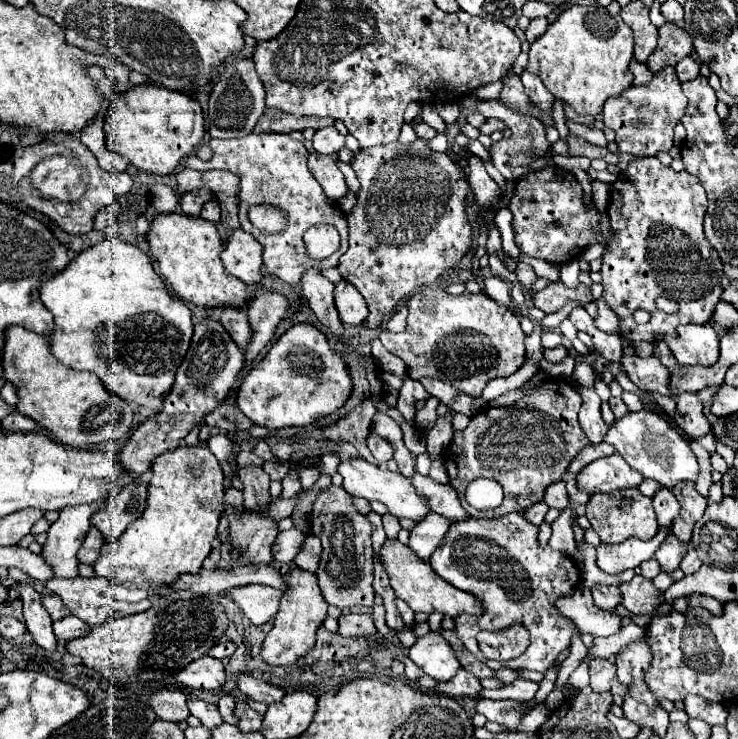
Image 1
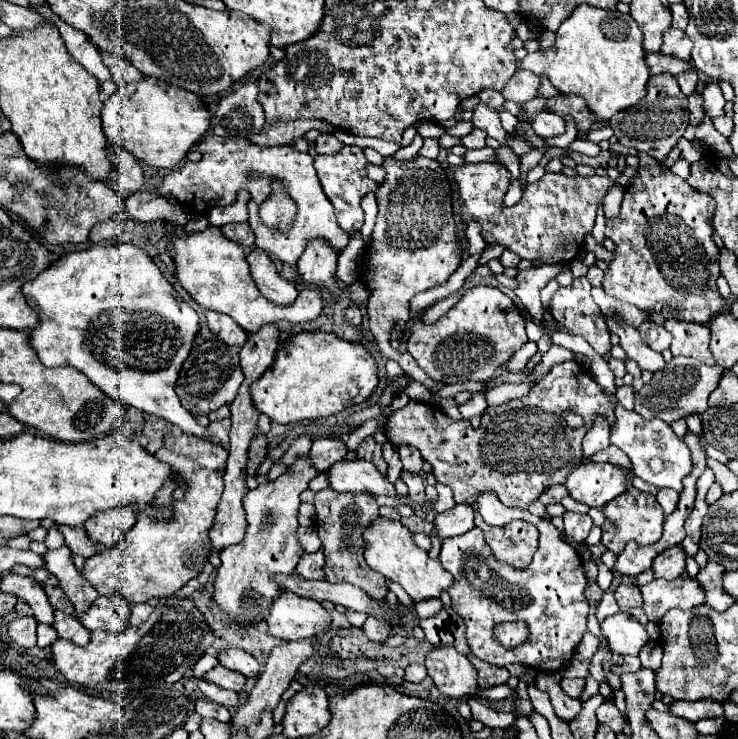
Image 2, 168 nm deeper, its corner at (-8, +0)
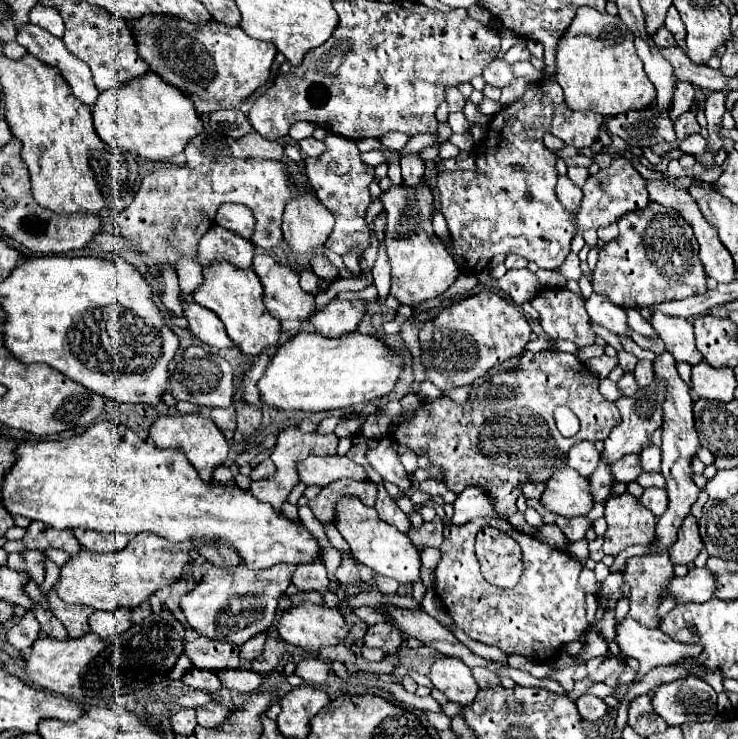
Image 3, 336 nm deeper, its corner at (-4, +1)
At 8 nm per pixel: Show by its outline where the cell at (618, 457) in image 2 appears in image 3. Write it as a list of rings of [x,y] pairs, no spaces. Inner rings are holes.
[[[625,455],[623,459],[611,463],[611,473],[619,483],[637,481],[643,469],[639,469],[639,455]]]

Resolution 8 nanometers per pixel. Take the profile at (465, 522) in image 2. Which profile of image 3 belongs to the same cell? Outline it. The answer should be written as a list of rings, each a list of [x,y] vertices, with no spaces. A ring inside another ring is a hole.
[[[473,485],[457,495],[457,501],[453,503],[453,507],[455,507],[453,525],[465,525],[475,517],[507,519],[501,513],[495,513],[495,509],[491,507],[491,497],[487,497],[487,493],[475,489]]]

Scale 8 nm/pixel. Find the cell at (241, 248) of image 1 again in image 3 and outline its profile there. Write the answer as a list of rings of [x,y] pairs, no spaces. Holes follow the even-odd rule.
[[[261,253],[253,259],[253,271],[265,287],[267,311],[283,319],[309,319],[315,311],[315,295],[299,287],[299,273],[287,265],[277,263],[271,255]]]

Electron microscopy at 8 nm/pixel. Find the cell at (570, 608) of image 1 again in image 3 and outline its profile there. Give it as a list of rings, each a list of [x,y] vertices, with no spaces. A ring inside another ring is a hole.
[[[625,617],[617,627],[617,645],[625,657],[639,661],[643,675],[659,665],[675,665],[685,659],[695,659],[703,651],[701,645],[673,641],[661,629],[643,627],[631,617]]]

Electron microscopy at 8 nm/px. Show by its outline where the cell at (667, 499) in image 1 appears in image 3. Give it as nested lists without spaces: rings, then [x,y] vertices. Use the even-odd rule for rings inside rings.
[[[649,487],[639,497],[639,503],[643,507],[647,507],[655,517],[661,517],[665,513],[665,509],[667,509],[667,491],[657,489],[657,487]]]

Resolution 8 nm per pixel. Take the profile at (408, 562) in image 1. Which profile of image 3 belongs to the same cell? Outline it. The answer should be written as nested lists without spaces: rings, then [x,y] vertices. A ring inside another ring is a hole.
[[[341,497],[341,501],[335,505],[335,525],[359,563],[371,567],[379,575],[393,577],[399,583],[415,583],[419,579],[421,561],[411,539],[393,525],[381,521],[373,507],[365,507],[357,497]]]

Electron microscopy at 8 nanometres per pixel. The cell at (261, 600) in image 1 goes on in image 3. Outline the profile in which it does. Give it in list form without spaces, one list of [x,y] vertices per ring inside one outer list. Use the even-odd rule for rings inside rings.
[[[301,603],[299,607],[287,609],[279,621],[279,635],[307,651],[341,643],[349,633],[345,615],[339,607],[321,607],[315,603]]]

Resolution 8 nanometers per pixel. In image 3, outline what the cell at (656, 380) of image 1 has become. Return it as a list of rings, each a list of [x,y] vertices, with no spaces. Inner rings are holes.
[[[591,293],[589,299],[585,299],[585,309],[591,317],[591,321],[607,327],[609,331],[613,331],[615,335],[627,335],[627,315],[621,307],[617,307],[615,303],[607,301],[607,297],[603,297],[601,293]]]

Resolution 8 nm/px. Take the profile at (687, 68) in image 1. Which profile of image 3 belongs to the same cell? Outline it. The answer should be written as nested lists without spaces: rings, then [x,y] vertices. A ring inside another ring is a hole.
[[[677,81],[677,89],[675,89],[675,97],[673,97],[673,109],[671,109],[671,121],[677,121],[683,113],[691,111],[693,105],[695,105],[693,85],[685,83],[685,81]]]

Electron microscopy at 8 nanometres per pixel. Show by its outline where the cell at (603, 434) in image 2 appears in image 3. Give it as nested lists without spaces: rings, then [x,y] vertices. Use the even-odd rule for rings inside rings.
[[[581,441],[575,445],[567,457],[567,465],[575,469],[581,477],[589,477],[599,463],[599,451],[591,441]]]

